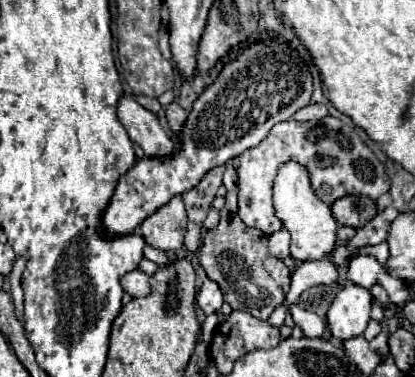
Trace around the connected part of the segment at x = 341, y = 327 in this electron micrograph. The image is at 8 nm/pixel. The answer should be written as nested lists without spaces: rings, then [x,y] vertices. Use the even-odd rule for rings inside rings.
[[[347,284],[335,296],[327,310],[327,324],[335,338],[349,340],[367,328],[371,320],[371,292],[357,284]]]

